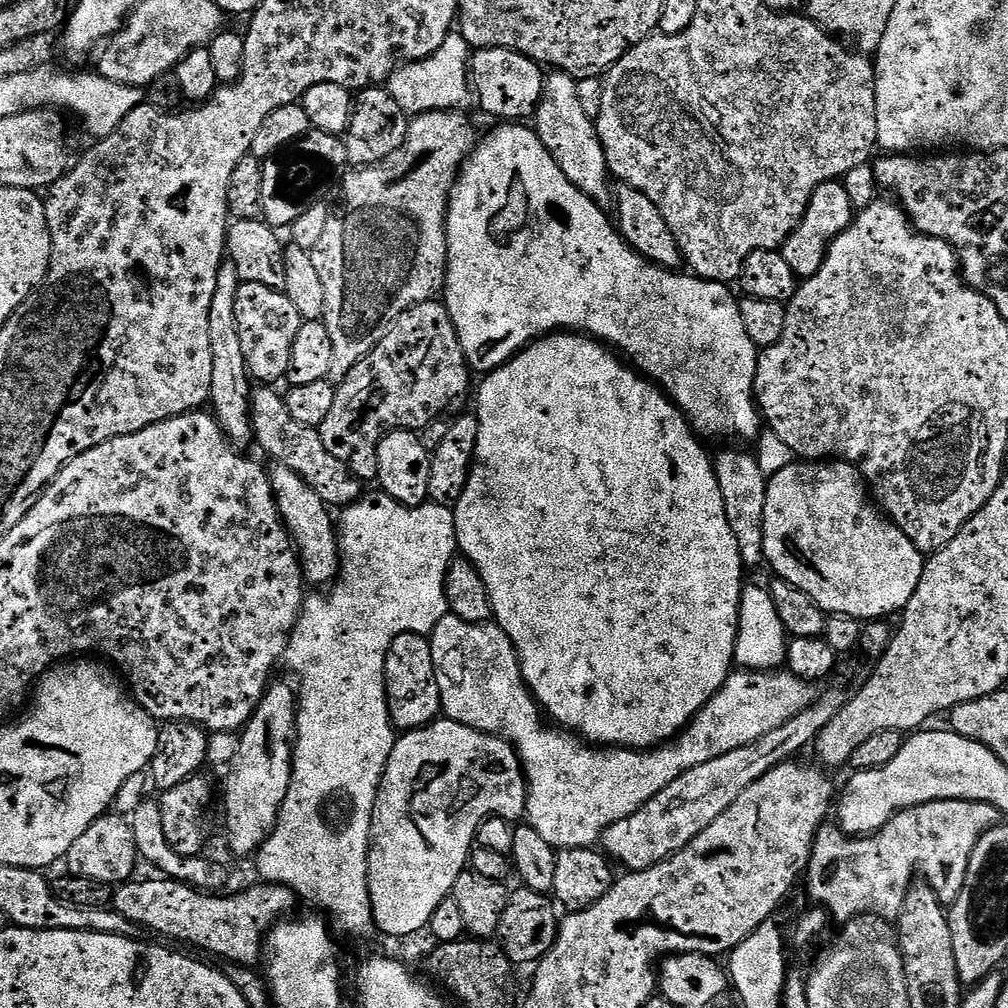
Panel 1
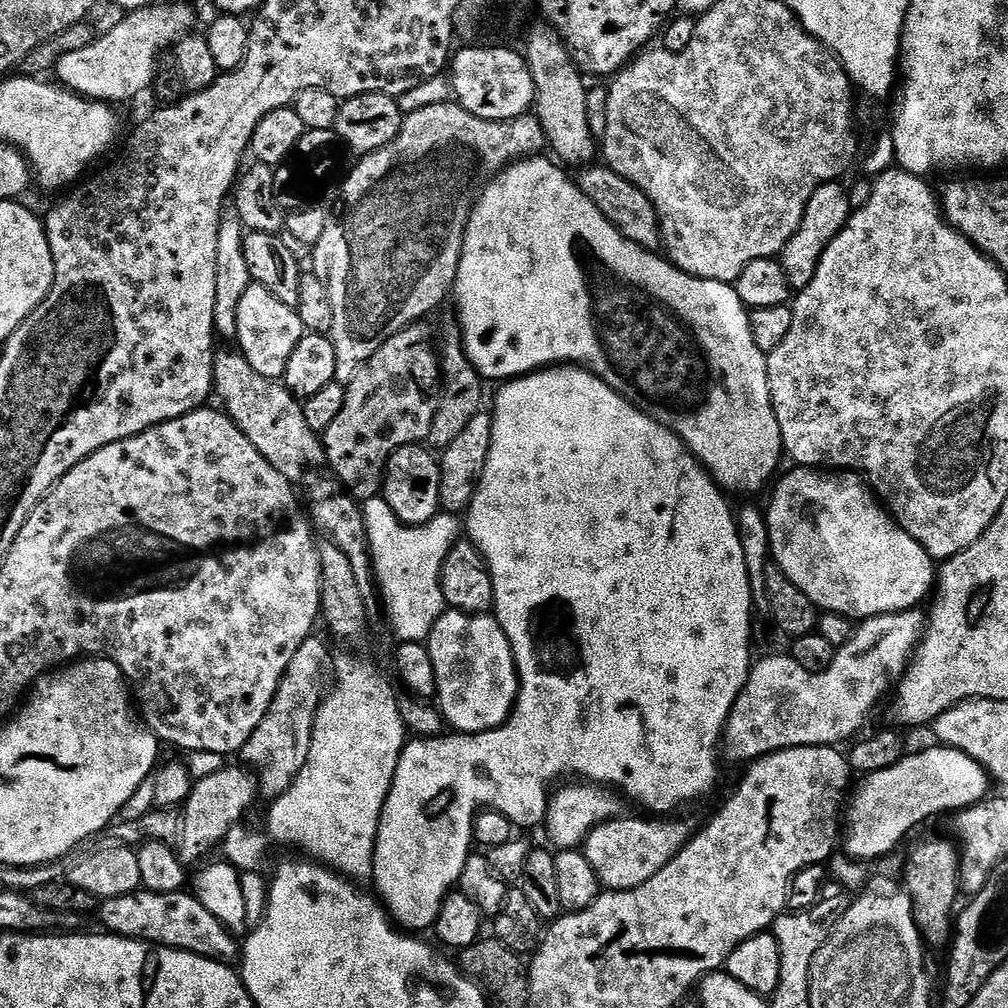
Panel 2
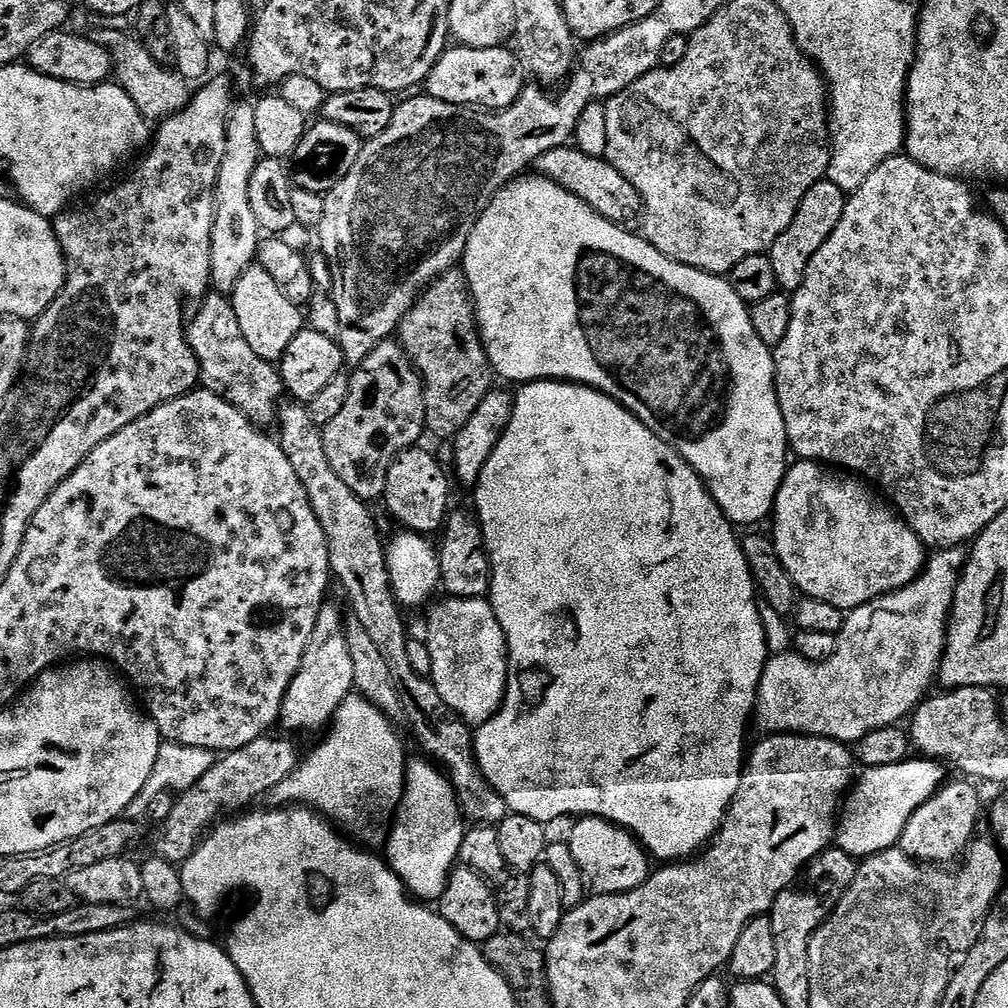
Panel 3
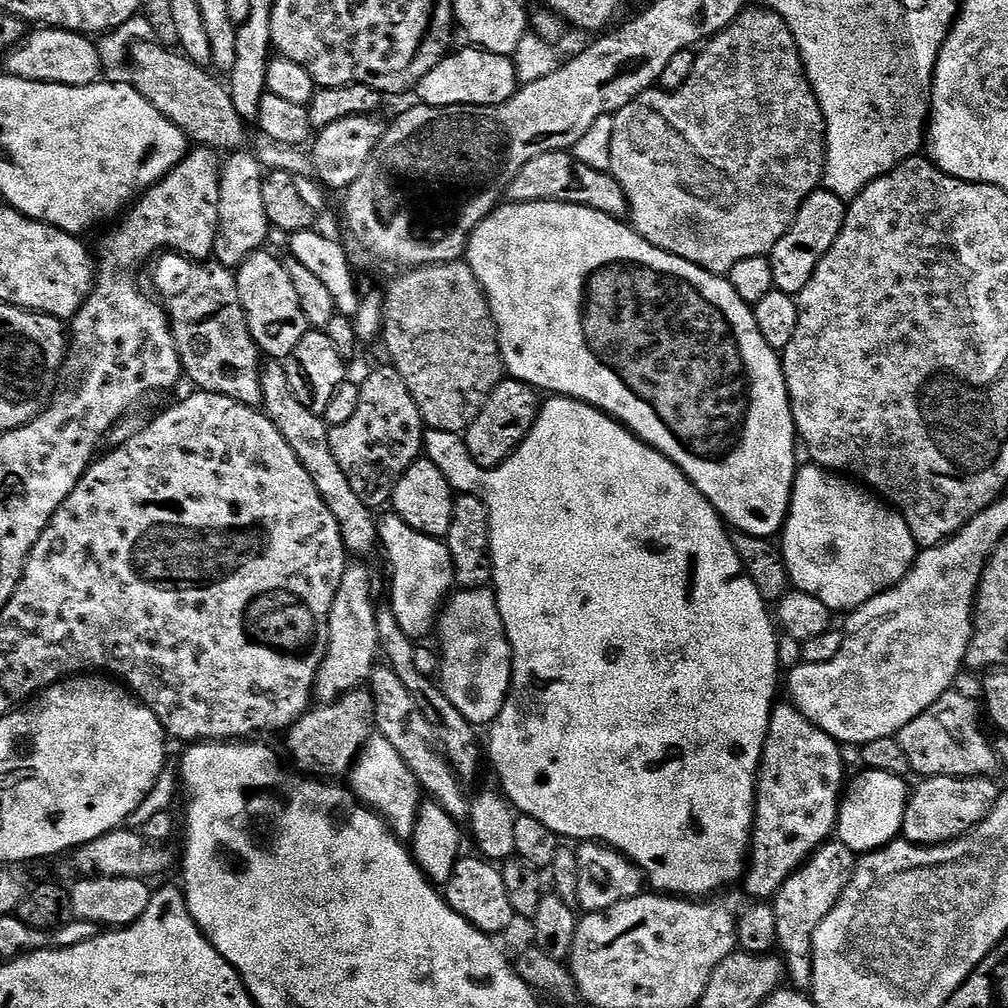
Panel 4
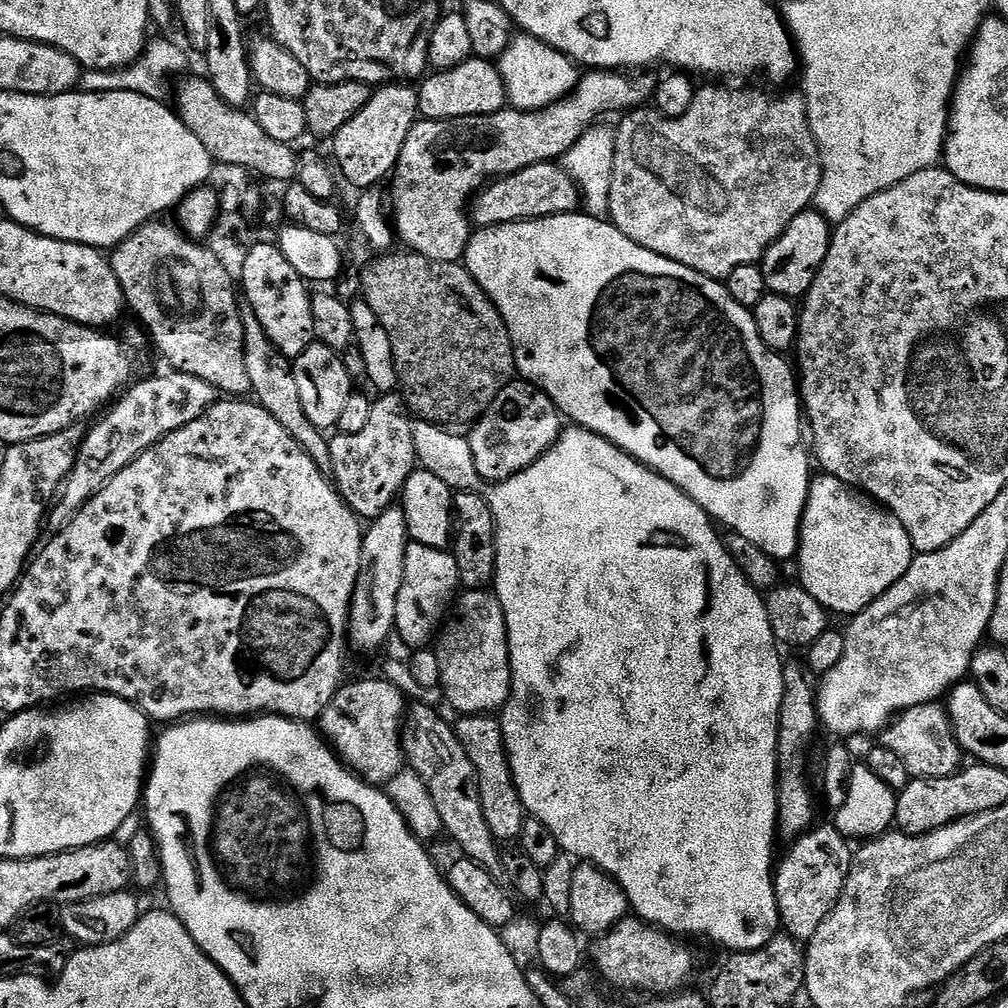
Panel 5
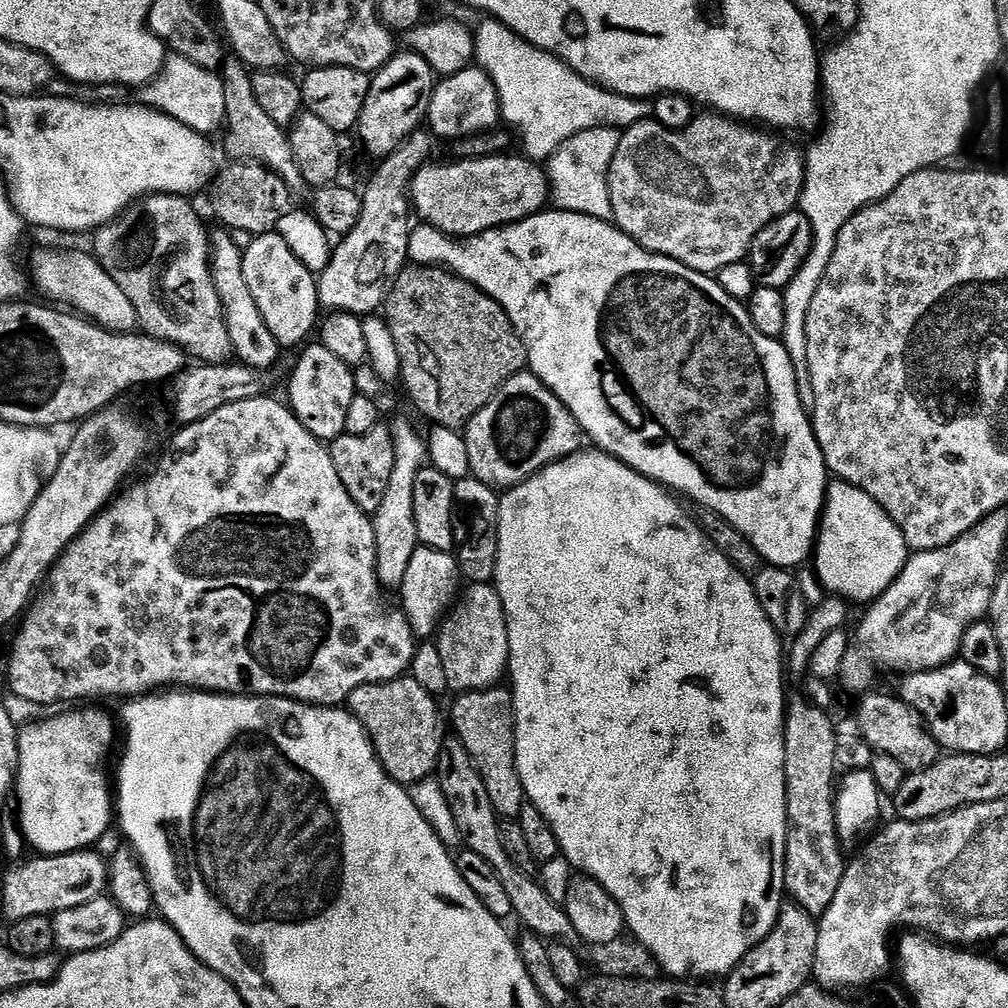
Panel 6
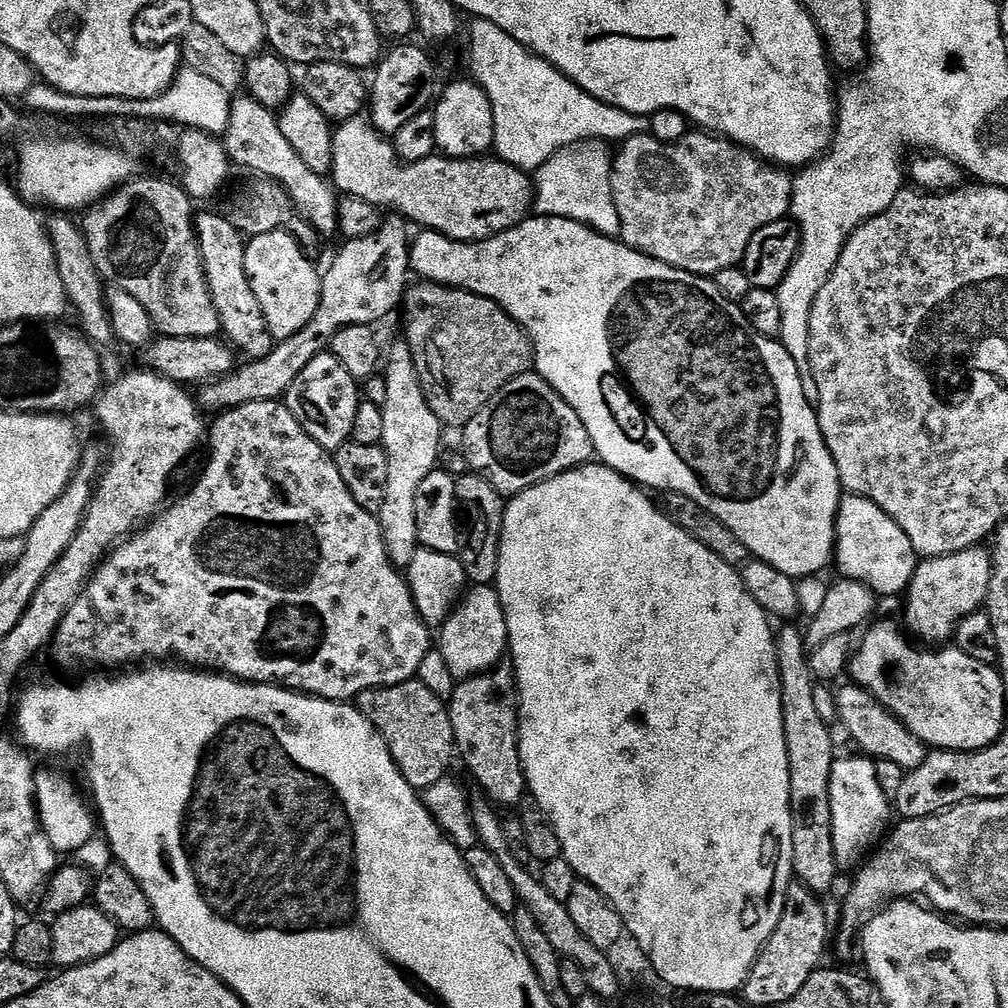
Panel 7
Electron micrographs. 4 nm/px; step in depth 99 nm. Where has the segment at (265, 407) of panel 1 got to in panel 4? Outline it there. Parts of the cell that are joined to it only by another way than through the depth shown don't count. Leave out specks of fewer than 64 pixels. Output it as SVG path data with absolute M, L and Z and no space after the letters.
M164 255L155 261L152 284L168 313L183 375L187 379L189 376L199 391L222 394L239 404L260 408L264 402L260 381L262 353L252 340L244 307L240 305L236 272L215 262Z

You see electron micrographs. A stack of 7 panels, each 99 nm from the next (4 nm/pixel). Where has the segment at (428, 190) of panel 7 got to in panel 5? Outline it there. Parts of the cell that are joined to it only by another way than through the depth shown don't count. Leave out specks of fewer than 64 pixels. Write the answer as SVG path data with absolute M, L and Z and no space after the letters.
M559 163L531 164L484 184L471 201L470 220L480 228L514 220L537 220L542 216L556 216L559 212L575 212L581 198L575 182Z

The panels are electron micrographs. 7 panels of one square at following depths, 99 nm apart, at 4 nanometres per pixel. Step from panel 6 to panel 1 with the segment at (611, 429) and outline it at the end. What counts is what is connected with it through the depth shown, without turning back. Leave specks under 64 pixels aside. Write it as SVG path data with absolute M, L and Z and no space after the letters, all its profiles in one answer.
M504 122L496 127L500 128L494 129L485 140L483 137L482 143L468 157L468 163L461 168L460 178L456 182L448 207L446 303L469 369L473 373L480 372L479 374L492 372L513 360L529 344L561 330L568 334L583 334L611 346L621 357L631 361L635 371L659 386L664 395L688 417L693 429L701 437L737 436L740 440L754 439L760 432L760 424L762 428L762 413L756 397L756 371L760 366L761 353L746 330L746 322L740 313L740 300L731 292L731 287L728 284L718 284L714 280L702 280L695 274L679 276L679 271L659 268L652 261L645 260L625 242L619 227L613 221L612 224L608 221L607 214L600 209L603 207L590 199L585 192L575 188L570 178L562 174L558 162L554 162L550 150L546 150L538 133L520 122Z

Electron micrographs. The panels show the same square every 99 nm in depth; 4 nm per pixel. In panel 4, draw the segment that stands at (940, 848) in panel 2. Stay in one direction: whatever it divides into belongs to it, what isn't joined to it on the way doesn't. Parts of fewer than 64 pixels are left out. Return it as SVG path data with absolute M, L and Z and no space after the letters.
M929 776L919 781L917 788L911 789L908 802L904 805L904 821L900 827L903 839L912 844L931 846L934 844L948 844L965 836L971 828L978 826L990 814L996 805L997 798L1002 795L1001 789L988 776Z

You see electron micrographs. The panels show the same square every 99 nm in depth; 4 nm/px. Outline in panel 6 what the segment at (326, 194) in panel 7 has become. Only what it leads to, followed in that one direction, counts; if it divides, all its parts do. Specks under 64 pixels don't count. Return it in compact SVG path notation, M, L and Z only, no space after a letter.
M225 59L222 64L222 77L225 86L226 131L228 130L228 133L224 136L222 148L226 153L227 159L232 162L263 164L271 172L277 172L289 186L299 185L301 183L300 171L294 162L294 149L292 149L289 133L285 129L279 128L274 122L270 122L270 117L267 116L266 110L262 110L262 106L258 106L258 98L254 98L254 86L252 85L252 76L249 69L241 64L239 59L231 59Z

